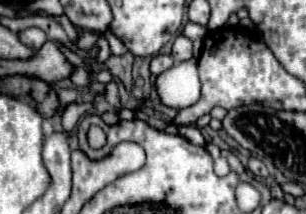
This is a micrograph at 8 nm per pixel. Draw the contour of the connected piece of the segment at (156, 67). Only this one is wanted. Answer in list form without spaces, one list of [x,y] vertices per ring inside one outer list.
[[[155,55],[153,61],[151,61],[151,73],[159,75],[165,69],[169,69],[171,65],[173,65],[173,57],[171,55]]]

